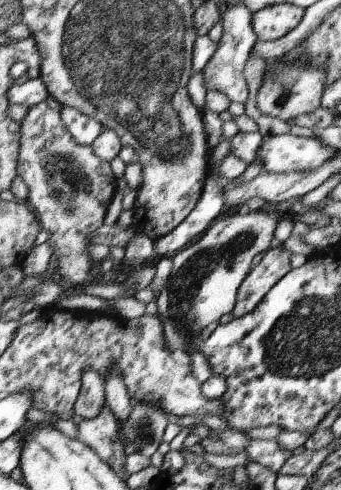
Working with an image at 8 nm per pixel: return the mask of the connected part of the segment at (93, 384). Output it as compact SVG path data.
M85 372L73 412L83 420L93 420L105 408L105 378L97 372Z

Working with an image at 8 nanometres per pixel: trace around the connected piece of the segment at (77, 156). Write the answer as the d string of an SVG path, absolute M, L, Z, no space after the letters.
M39 102L31 108L27 108L25 118L19 122L19 156L17 156L17 176L27 184L29 196L27 204L33 210L33 214L39 220L41 230L49 232L47 244L53 246L53 254L59 258L59 268L53 272L55 280L63 282L69 288L79 288L85 284L91 268L91 258L85 252L85 246L89 246L89 234L103 226L103 218L107 214L107 208L113 200L113 194L117 190L117 178L111 174L109 162L103 162L93 154L91 146L79 146L73 142L71 134L67 132L65 124L61 122L59 112L49 110L45 102Z

